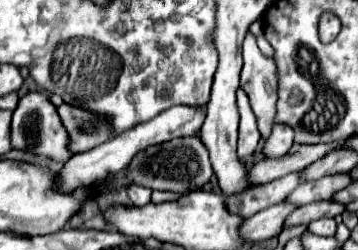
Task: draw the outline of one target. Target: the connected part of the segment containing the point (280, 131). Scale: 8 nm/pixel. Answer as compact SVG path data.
M278 123L272 129L272 135L264 143L262 151L266 157L282 157L282 155L286 155L286 151L290 151L292 145L294 145L294 129L284 127L284 123Z

